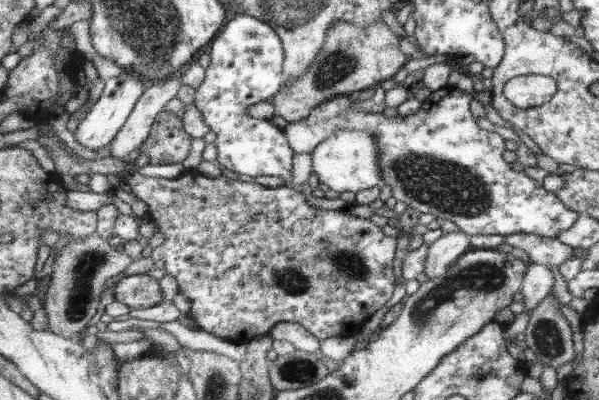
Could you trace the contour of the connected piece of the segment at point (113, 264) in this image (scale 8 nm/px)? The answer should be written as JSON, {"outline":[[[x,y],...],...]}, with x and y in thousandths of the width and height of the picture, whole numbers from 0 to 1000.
{"outline":[[[162,583],[109,610],[92,640],[88,680],[80,693],[85,710],[73,743],[82,828],[110,848],[127,848],[125,835],[142,823],[159,790],[175,708],[205,683],[225,650],[200,615],[187,613]]]}

